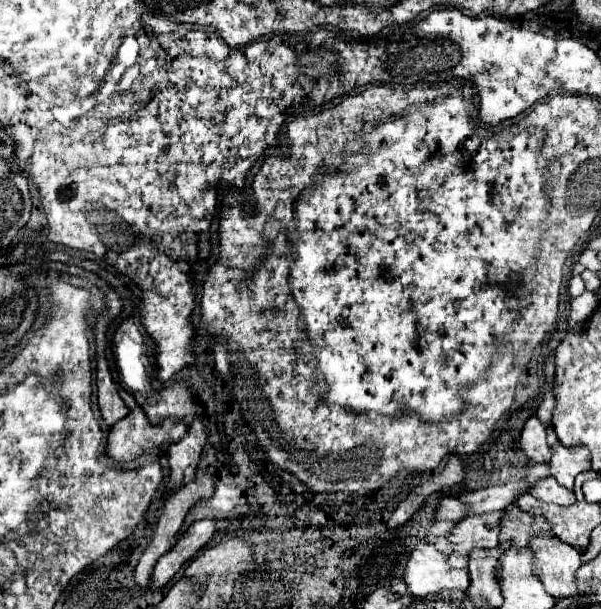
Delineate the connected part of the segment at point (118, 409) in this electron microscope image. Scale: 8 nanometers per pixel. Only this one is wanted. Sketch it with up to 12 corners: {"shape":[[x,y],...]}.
{"shape":[[96,352],[96,386],[108,426],[128,414],[104,358]]}

